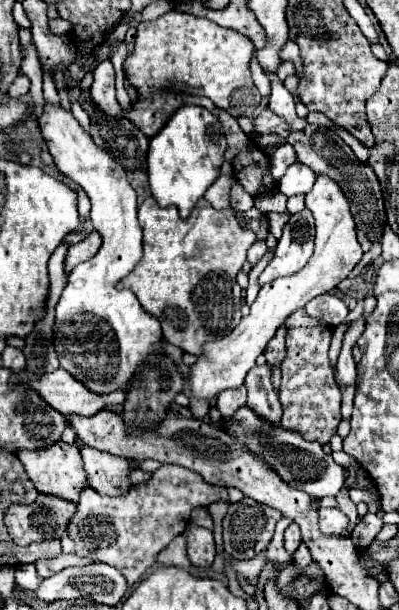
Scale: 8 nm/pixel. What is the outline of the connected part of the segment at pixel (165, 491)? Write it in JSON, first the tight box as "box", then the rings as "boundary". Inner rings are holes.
{"box":[66,464,226,586],"boundary":[[[160,464],[148,482],[130,486],[122,496],[104,496],[86,486],[66,532],[76,544],[74,554],[114,566],[132,586],[154,564],[156,554],[186,530],[192,508],[208,506],[220,498],[226,498],[226,490],[206,484],[200,474],[184,466]]]}

